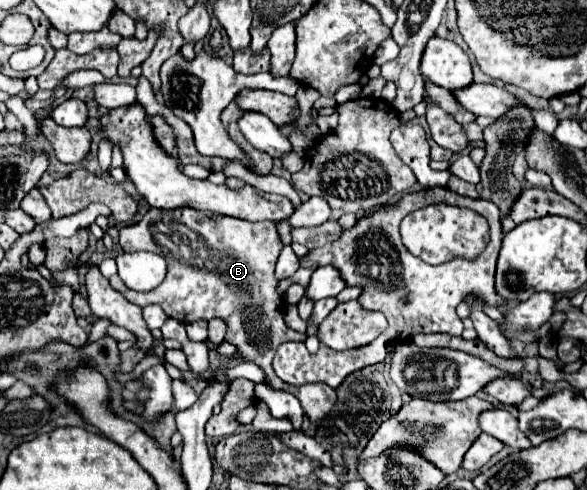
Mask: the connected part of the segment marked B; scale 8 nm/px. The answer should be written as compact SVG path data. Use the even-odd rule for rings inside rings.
M150 208L144 218L138 224L132 226L124 226L120 228L120 246L124 252L154 252L158 256L162 256L168 264L168 272L164 282L154 288L152 292L136 292L130 288L118 288L118 292L124 294L124 298L140 308L148 306L148 304L160 304L164 308L164 312L170 318L176 318L182 324L190 324L196 320L212 320L212 318L220 318L226 324L226 342L236 346L236 358L238 360L246 360L246 362L254 362L256 366L260 366L266 374L266 384L274 390L284 390L290 392L292 396L296 396L304 408L304 414L310 418L310 422L314 426L322 426L324 418L334 410L338 398L336 392L330 390L328 386L318 386L318 384L306 384L306 386L290 386L286 382L282 382L272 368L272 358L276 354L276 348L282 342L300 342L306 340L306 334L300 334L292 328L286 326L284 322L284 294L278 294L278 278L274 274L274 266L276 260L280 256L282 250L282 240L276 232L276 226L272 222L242 222L240 218L228 218L228 216L212 216L212 218L198 218L196 210L190 208L182 208L182 210L158 210L158 208ZM182 226L188 226L194 234L182 234Z

